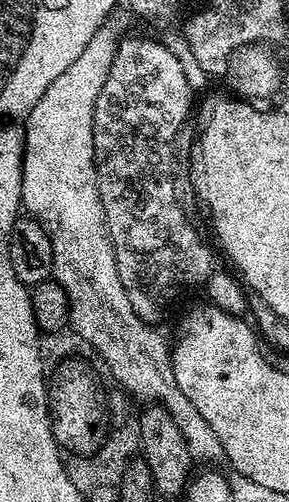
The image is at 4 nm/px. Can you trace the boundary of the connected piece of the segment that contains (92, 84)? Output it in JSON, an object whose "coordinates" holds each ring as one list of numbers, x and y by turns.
{"coordinates":[[113,22,105,23,96,37,88,41,88,49,84,49,84,53,80,53,80,57,72,61,72,65,68,65,68,69,52,81,52,85,48,85,44,97,36,101,36,109,32,109,26,122,26,152,22,154,22,205,27,216,45,226,52,241,52,279,66,290,66,296,70,298,69,326,72,331,74,327,75,333,84,342,91,343,98,350,99,357,114,374,119,388,125,389,135,400,153,401,172,413,172,421,176,421,180,433,184,433,184,441,188,441,191,460,203,459,206,465,214,465,217,459,223,458,220,440,216,433,212,433,212,425,200,417,196,405,180,393,176,373,172,373,168,339,166,343,158,329,136,317,136,309,132,309,132,301,128,301,128,293,124,293,124,285,120,285,120,273,116,273,114,246,106,228,106,214,100,201,94,164,94,106,104,81,108,81,108,69,112,69,112,57,116,57,119,38,120,32,113,27]]}

